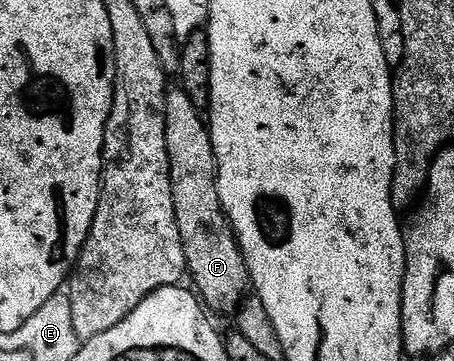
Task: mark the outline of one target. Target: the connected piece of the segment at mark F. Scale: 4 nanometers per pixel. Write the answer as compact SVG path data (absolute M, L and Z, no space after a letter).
M179 87L169 88L166 99L166 151L172 176L174 215L178 219L178 231L182 235L182 247L186 251L188 273L190 281L191 277L193 281L191 284L201 302L209 310L217 309L220 313L228 313L231 309L239 310L250 289L248 264L244 262L240 244L236 241L236 233L232 230L230 219L224 214L224 208L218 195L216 156L212 146L210 126L198 111L198 107L194 107L194 103L190 103L190 95L186 95L186 91Z

